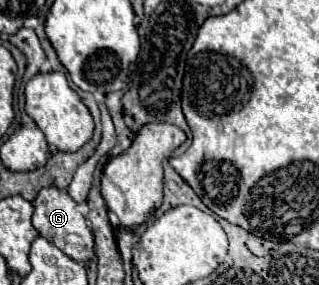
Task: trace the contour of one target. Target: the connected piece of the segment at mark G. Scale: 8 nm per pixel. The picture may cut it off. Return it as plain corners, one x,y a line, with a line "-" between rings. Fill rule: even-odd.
45,187
39,191
37,199
33,201
35,213
33,213
33,227
39,231
39,235
47,241
51,241
55,247
59,247
67,257
75,259
77,263
87,263
95,259
95,241
93,233
87,225
87,219
79,211
77,203
57,187

